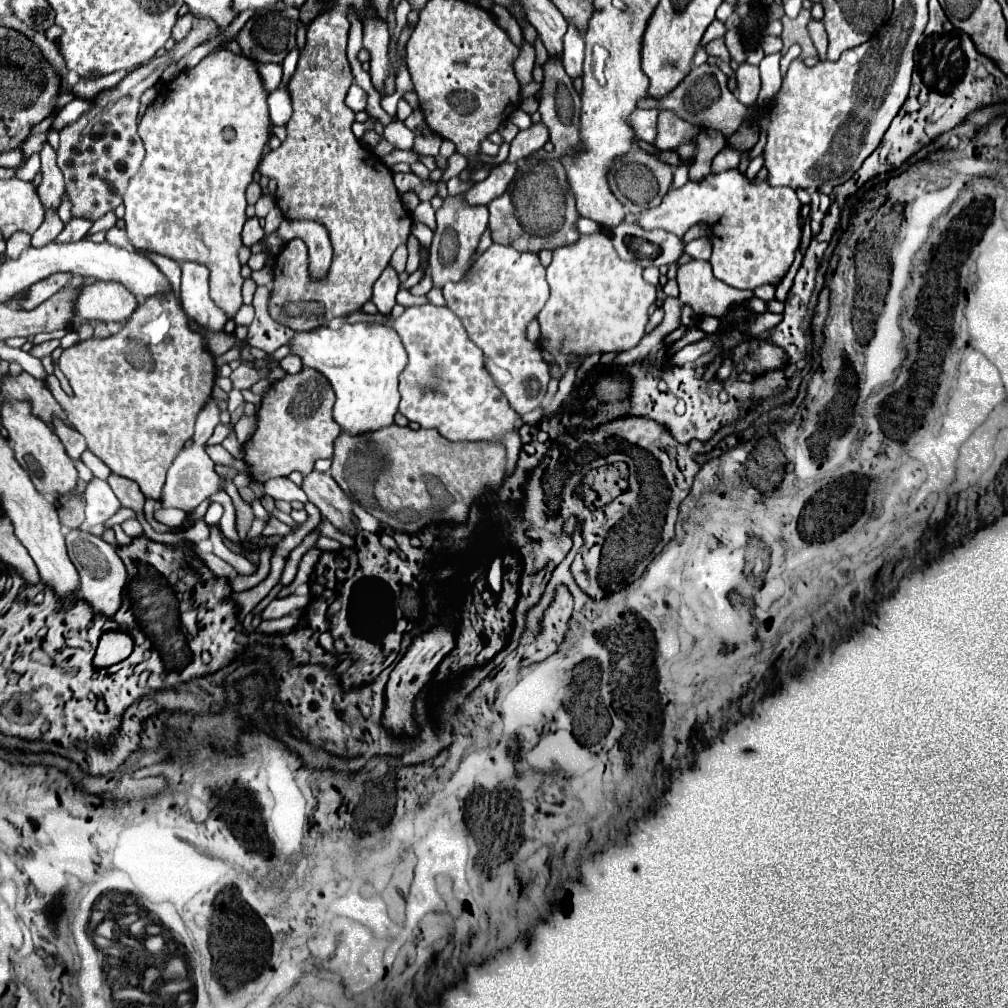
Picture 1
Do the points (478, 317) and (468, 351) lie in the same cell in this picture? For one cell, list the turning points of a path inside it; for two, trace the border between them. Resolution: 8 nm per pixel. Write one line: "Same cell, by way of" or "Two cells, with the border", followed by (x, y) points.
Two cells, with the border (445, 307), (450, 308), (460, 318), (472, 342), (482, 349), (485, 367), (492, 375), (494, 382), (506, 395), (509, 405), (517, 413)

